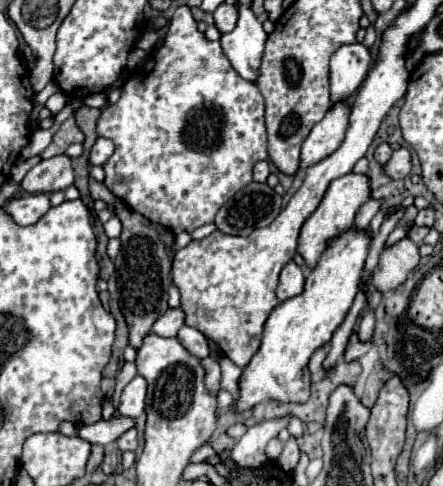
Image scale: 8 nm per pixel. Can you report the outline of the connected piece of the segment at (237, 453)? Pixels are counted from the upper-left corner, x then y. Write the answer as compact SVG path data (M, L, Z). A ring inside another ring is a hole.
M273 419L273 421L263 421L247 429L247 433L237 441L237 445L231 451L231 459L235 461L237 467L241 469L261 469L265 467L271 459L265 453L267 443L277 437L277 433L287 425L285 419Z

